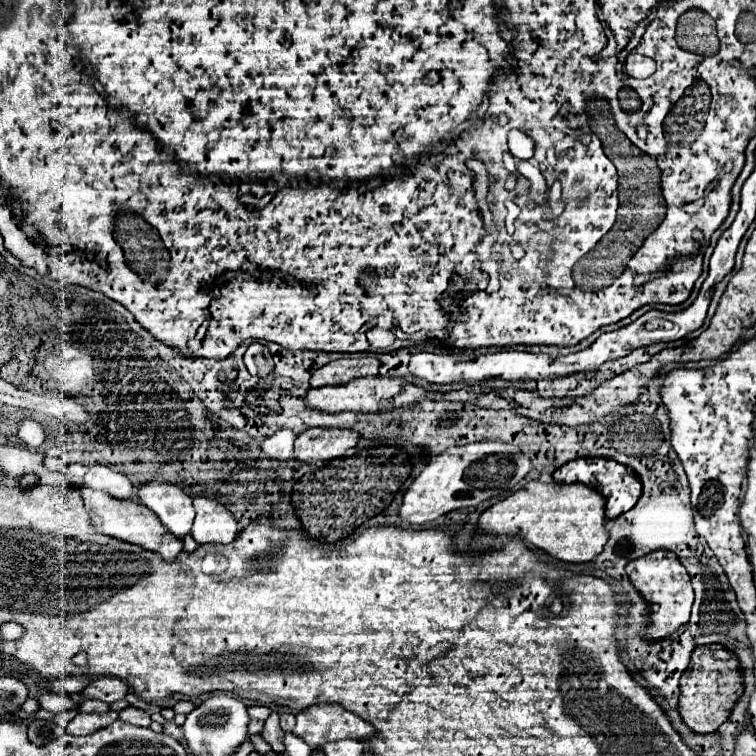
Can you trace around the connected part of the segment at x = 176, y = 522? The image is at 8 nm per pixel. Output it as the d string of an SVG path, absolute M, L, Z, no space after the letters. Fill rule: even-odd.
M147 482L137 490L137 496L177 538L189 534L195 518L193 500L181 488L171 482Z

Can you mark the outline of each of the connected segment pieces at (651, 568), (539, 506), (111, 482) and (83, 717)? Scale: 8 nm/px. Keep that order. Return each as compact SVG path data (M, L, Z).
M655 550L649 552L637 560L631 560L627 564L627 578L635 586L635 590L643 596L643 600L649 604L649 626L647 632L641 632L641 636L649 642L663 640L671 636L677 628L689 622L691 604L693 604L693 588L687 570L679 562L679 558L669 550Z
M529 482L525 488L517 490L515 494L507 496L505 500L493 504L489 510L485 510L479 518L479 530L481 532L489 532L489 534L507 534L507 536L515 536L515 538L523 538L531 544L535 544L539 550L543 550L545 554L561 560L561 562L573 562L573 564L581 564L581 562L591 562L605 546L605 542L609 540L609 532L605 528L607 518L605 518L605 498L591 486L587 484L557 484L557 482Z
M101 464L89 466L83 486L89 486L93 490L103 490L113 498L121 498L121 500L131 498L135 492L135 486L129 482L125 474L113 472L109 466L101 466Z
M109 710L105 714L81 714L79 712L73 718L73 722L69 724L67 732L73 736L85 736L85 734L93 734L99 728L109 726L115 720L117 720L117 712L113 712L113 710Z

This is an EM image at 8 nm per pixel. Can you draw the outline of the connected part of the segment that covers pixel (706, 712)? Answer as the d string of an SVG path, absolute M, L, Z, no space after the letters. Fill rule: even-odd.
M697 646L691 654L691 662L681 678L681 694L679 694L679 714L683 722L697 734L717 732L719 726L729 718L731 708L743 694L741 670L735 654L729 652L727 658L717 658L715 652L723 650L723 646Z

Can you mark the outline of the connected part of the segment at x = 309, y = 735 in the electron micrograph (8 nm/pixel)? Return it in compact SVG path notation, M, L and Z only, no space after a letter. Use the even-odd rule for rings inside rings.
M319 704L297 714L295 734L315 750L341 738L369 738L375 728L339 704Z

